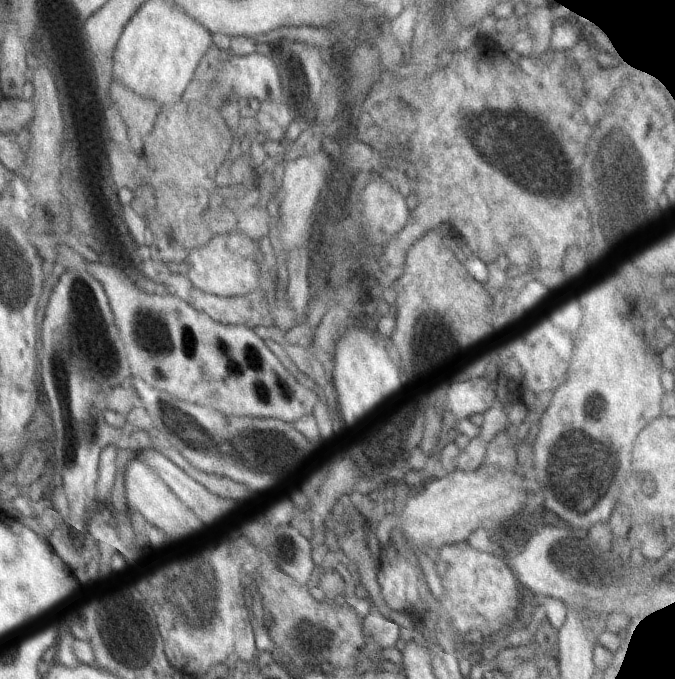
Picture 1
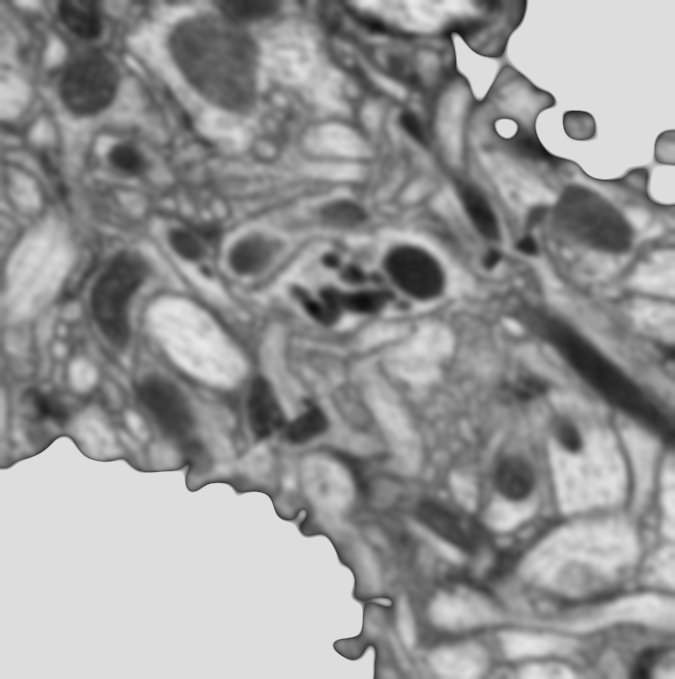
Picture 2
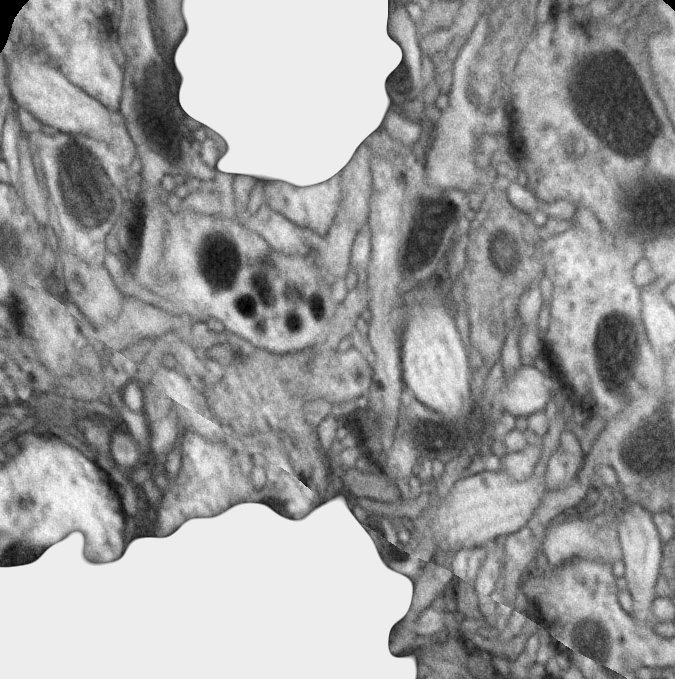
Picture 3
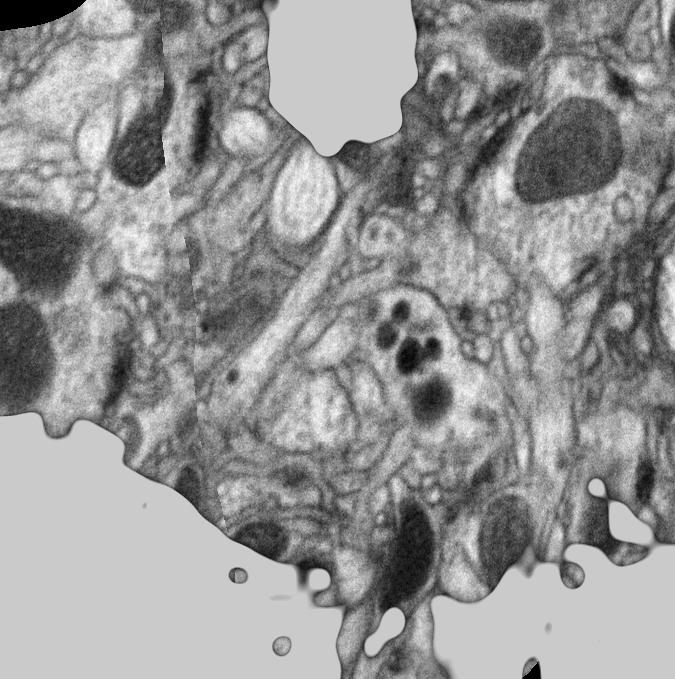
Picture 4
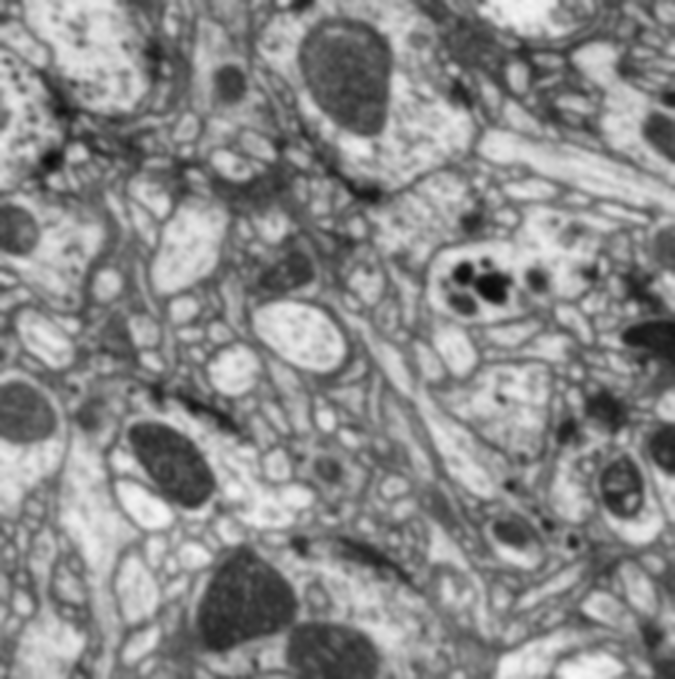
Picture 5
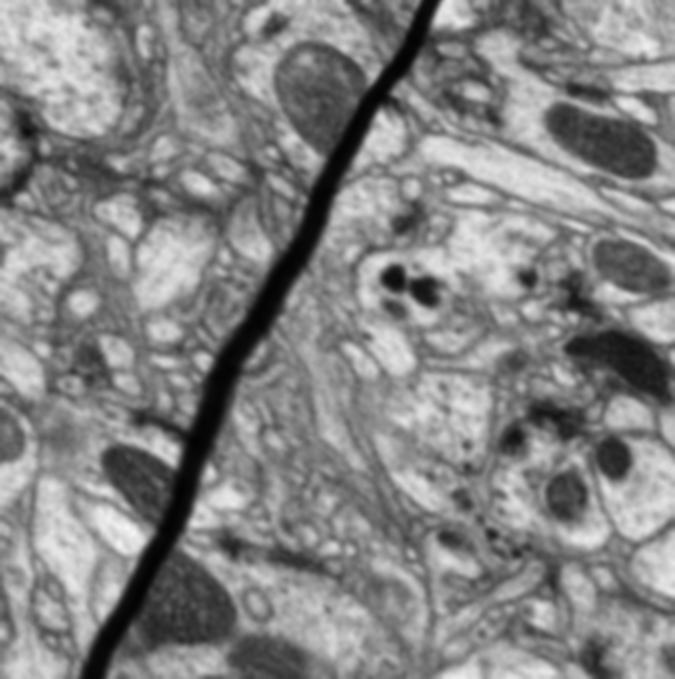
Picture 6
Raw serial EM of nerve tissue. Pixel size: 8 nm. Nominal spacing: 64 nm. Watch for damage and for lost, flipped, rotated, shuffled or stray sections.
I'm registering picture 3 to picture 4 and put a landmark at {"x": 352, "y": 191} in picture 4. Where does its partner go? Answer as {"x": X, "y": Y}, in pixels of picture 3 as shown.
{"x": 398, "y": 399}

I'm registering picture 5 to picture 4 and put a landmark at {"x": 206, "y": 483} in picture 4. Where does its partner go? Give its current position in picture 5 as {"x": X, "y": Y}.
{"x": 517, "y": 515}

